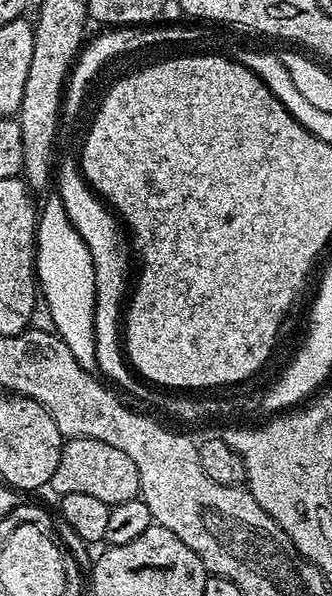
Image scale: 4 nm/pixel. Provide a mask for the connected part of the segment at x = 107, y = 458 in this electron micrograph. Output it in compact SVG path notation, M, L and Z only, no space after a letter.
M74 436L62 443L59 466L55 466L55 474L51 474L48 487L54 488L58 497L72 492L95 494L99 502L110 506L136 500L141 495L139 470L135 470L135 462L131 462L131 458L123 454L123 450L115 450L115 446L107 446L107 442L82 436Z

